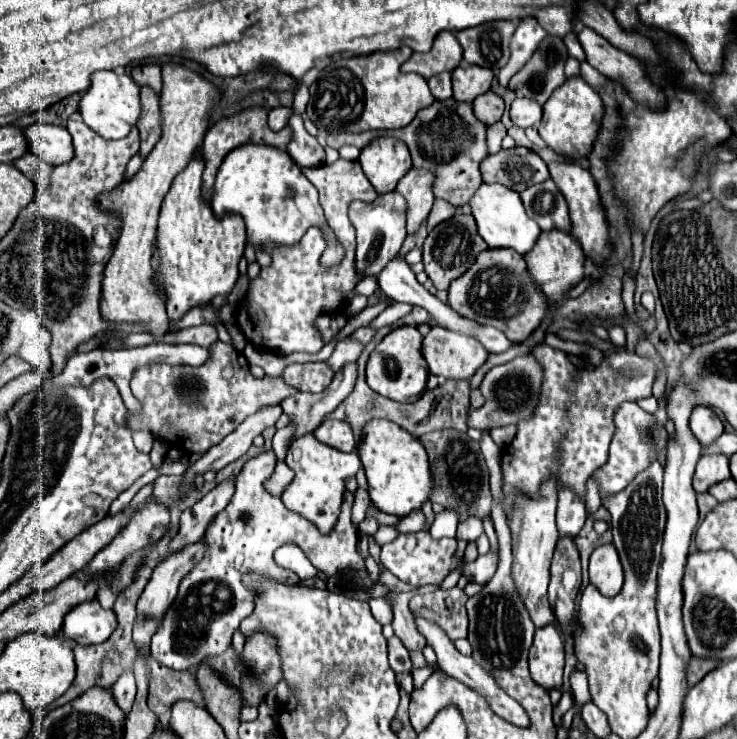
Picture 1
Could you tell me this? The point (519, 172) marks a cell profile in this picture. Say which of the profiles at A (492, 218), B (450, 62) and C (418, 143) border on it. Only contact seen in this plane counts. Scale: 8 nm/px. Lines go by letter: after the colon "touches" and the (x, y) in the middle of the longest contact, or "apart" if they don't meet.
A: touches (503, 186)
B: apart
C: touches (479, 168)

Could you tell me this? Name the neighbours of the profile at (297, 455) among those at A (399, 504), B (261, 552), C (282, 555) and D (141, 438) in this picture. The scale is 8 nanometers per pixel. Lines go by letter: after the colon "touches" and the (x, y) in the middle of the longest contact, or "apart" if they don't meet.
A: touches (359, 458)
B: touches (309, 519)
C: apart
D: apart

